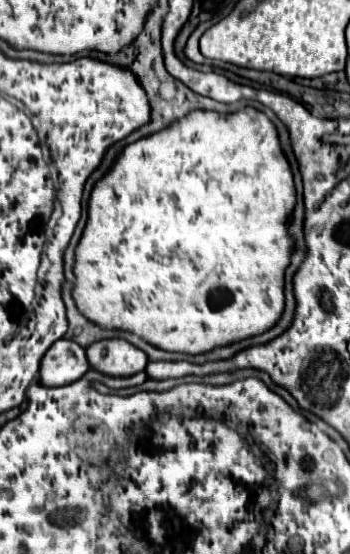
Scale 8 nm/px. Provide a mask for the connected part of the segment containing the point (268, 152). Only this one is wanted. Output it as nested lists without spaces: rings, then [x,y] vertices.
[[[245,106],[243,110],[229,114],[213,110],[195,110],[187,114],[187,118],[173,122],[167,130],[161,130],[161,134],[151,134],[133,144],[127,144],[111,164],[109,172],[95,182],[87,204],[87,214],[89,214],[87,224],[75,248],[75,266],[73,266],[75,304],[79,306],[79,310],[83,310],[85,318],[91,318],[91,322],[99,322],[99,326],[103,328],[127,330],[159,350],[183,352],[191,356],[205,354],[211,352],[213,348],[229,346],[245,338],[263,334],[279,322],[285,308],[285,294],[283,294],[285,270],[291,264],[291,254],[295,248],[295,240],[289,236],[289,224],[295,202],[297,196],[295,196],[293,172],[287,162],[287,156],[283,154],[277,128],[267,118],[267,114],[251,106]]]

